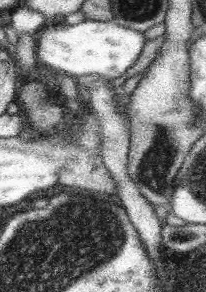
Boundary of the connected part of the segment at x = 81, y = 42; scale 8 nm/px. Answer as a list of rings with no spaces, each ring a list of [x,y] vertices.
[[[89,20],[74,25],[50,23],[39,37],[39,58],[45,66],[65,72],[74,79],[86,74],[100,74],[109,78],[119,78],[137,60],[147,39],[144,32],[131,30],[116,21]]]

